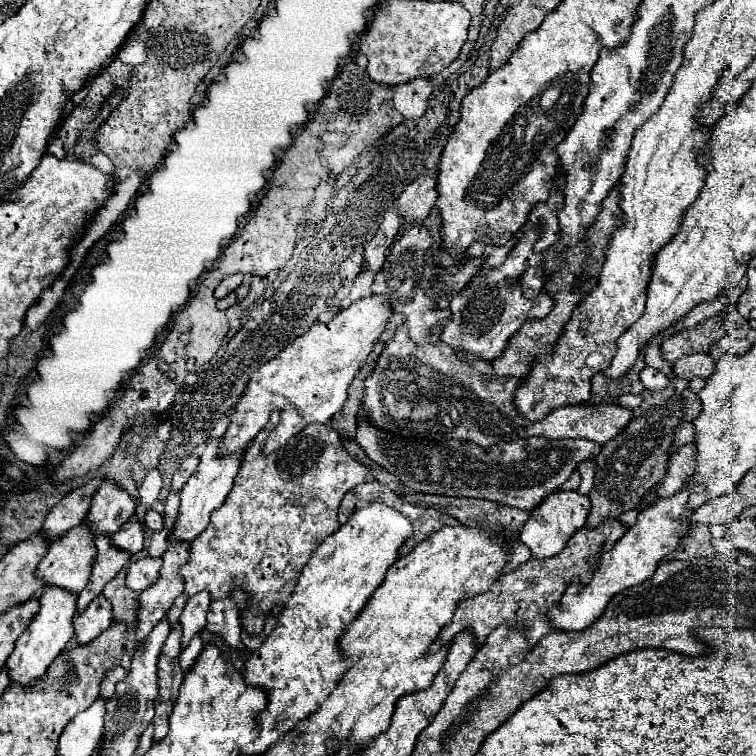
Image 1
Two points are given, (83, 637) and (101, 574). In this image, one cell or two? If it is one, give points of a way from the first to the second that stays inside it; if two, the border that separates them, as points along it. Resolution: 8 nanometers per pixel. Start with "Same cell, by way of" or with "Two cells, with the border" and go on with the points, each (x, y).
Two cells, with the border (77, 613), (83, 613), (87, 609), (87, 606), (95, 598), (97, 598), (99, 594), (103, 593)

